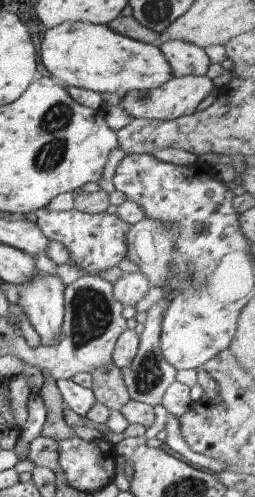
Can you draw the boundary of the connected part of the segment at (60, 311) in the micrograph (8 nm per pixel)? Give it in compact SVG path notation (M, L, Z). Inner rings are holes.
M37 273L18 287L18 305L40 336L40 346L58 344L65 318L65 285L58 275Z

